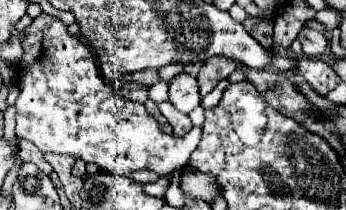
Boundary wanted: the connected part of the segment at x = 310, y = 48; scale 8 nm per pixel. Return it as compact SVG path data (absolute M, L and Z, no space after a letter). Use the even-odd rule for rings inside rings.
M303 27L297 39L301 41L303 51L305 51L309 57L315 57L315 55L325 53L325 49L327 49L327 45L329 45L329 41L327 41L327 37L325 37L323 33L313 31L313 29L309 29L309 27Z

